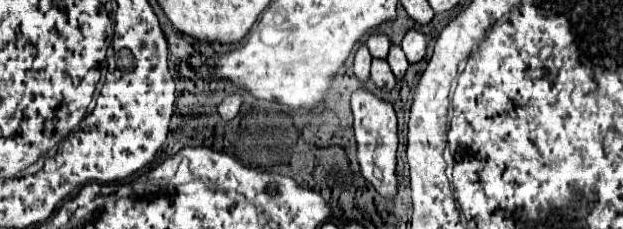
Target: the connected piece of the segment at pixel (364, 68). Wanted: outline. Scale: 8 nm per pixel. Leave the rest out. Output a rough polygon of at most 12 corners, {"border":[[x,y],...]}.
{"border":[[362,42],[354,58],[354,74],[366,82],[370,78],[372,54]]}

